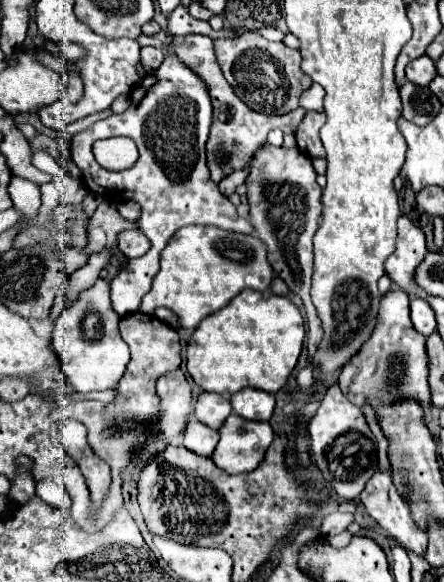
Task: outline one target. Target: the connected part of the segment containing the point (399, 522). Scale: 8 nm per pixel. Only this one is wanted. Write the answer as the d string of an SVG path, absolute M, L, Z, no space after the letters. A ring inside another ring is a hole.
M376 473L374 479L370 479L370 483L366 483L366 489L362 491L360 499L362 499L366 511L370 513L370 517L374 517L378 521L378 525L388 531L388 535L394 535L394 539L400 541L404 549L408 549L408 551L412 551L416 555L424 555L426 553L428 535L426 535L426 531L418 529L416 523L410 519L410 511L408 511L404 499L400 497L398 489L394 487L390 473Z

